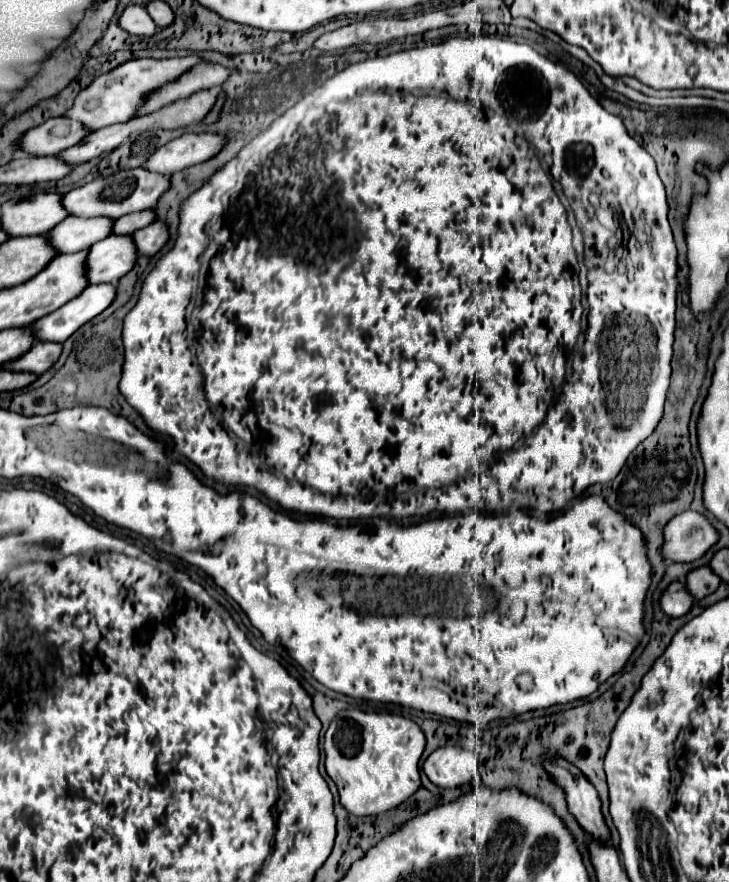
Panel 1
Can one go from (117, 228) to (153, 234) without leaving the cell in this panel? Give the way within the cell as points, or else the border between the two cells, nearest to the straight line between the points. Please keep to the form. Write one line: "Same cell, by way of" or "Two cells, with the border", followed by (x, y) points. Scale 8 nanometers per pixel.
Two cells, with the border (131, 236), (132, 233), (138, 231), (138, 229), (143, 229), (144, 227), (150, 225), (150, 223), (155, 222)

